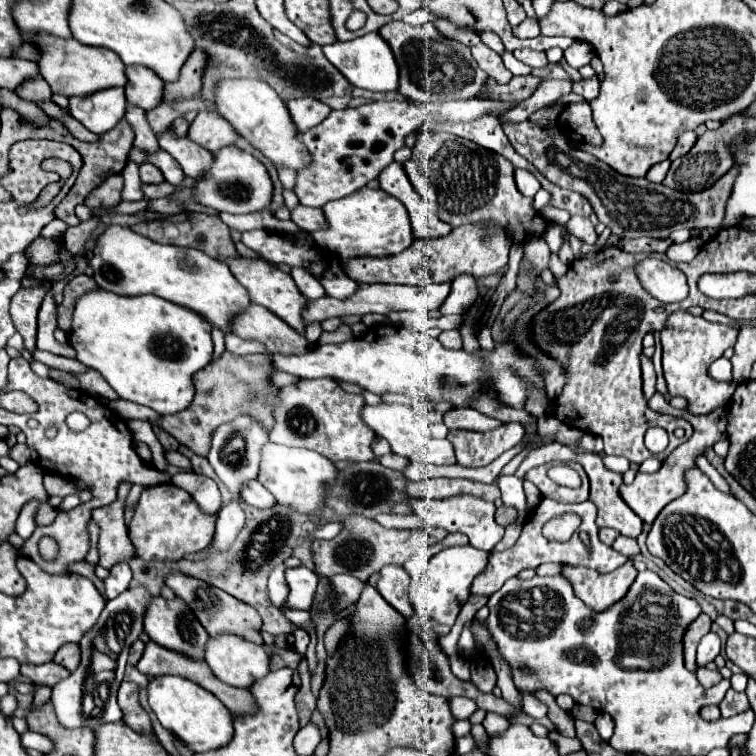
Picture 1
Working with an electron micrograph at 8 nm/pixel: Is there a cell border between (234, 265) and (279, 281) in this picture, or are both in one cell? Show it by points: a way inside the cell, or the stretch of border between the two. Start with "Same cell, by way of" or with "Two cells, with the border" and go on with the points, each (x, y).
Same cell, by way of (257, 274)

